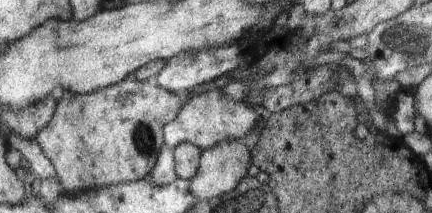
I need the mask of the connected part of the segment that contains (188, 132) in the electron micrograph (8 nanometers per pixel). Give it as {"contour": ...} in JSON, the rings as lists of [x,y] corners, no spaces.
{"contour":[[[212,88],[192,95],[182,104],[178,115],[171,122],[164,124],[163,138],[170,148],[188,142],[201,150],[208,150],[226,140],[242,140],[252,131],[257,116],[257,109],[246,101],[232,100],[222,89]]]}

